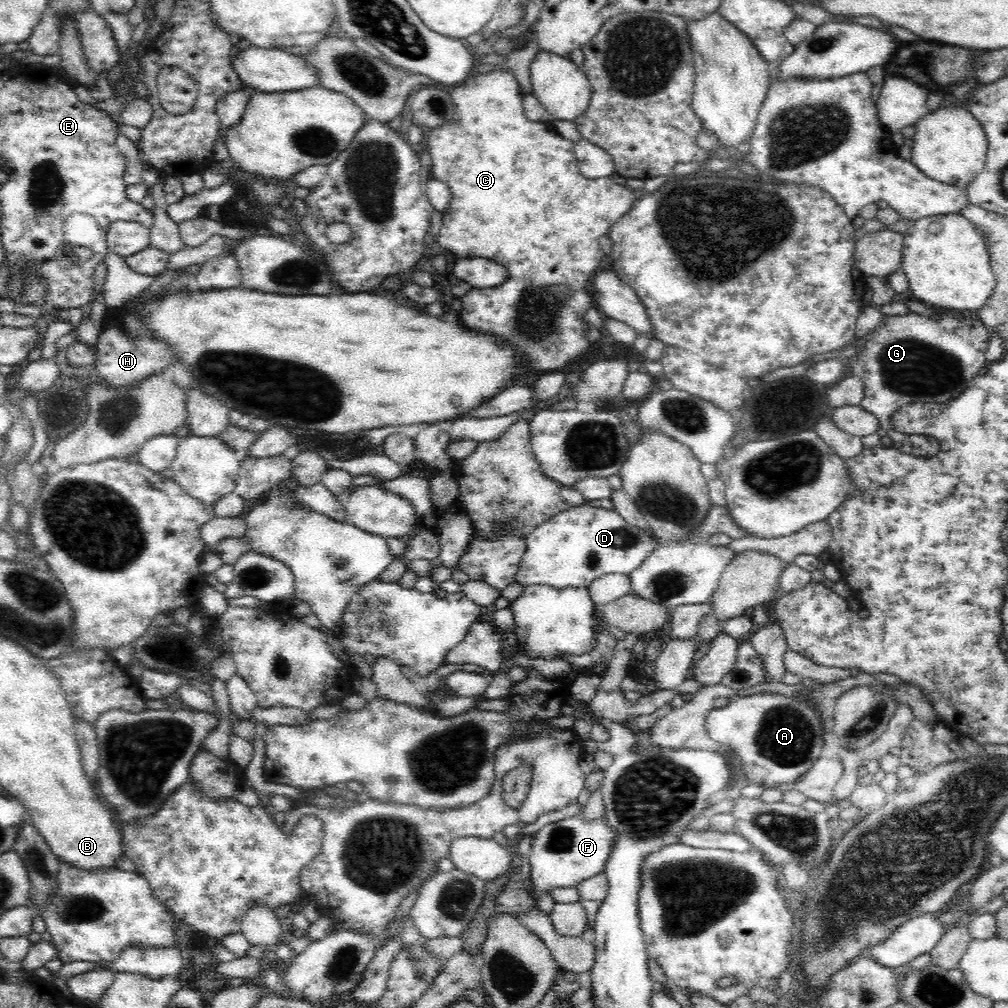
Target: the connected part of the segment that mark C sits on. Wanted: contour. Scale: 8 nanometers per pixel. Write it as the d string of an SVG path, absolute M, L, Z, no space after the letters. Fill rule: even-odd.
M494 69L490 72L485 70L478 72L462 82L462 86L454 88L450 95L452 95L452 101L456 103L452 122L429 129L425 135L428 152L432 159L432 178L445 182L452 191L452 200L450 200L446 214L442 214L443 225L436 240L443 252L454 254L460 258L478 258L480 256L498 262L507 270L506 280L502 284L490 288L473 287L468 294L462 296L460 298L462 309L459 312L459 318L462 318L462 322L470 330L478 330L482 334L496 334L494 338L508 342L510 346L520 352L519 355L524 358L526 366L530 366L528 370L540 370L544 373L562 371L570 362L580 358L582 354L591 354L594 345L588 342L589 324L584 316L595 304L593 296L588 290L588 282L593 280L596 268L604 255L598 240L600 240L600 236L609 234L610 228L616 224L620 216L624 216L632 208L639 194L625 185L617 184L612 177L586 178L578 169L574 143L568 138L562 138L551 122L532 122L525 115L522 102L523 92L520 91L520 83L512 75L512 71Z

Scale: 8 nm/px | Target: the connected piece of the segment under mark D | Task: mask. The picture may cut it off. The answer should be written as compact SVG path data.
M588 502L556 514L556 517L550 518L548 522L540 524L536 530L532 530L532 534L524 541L527 549L520 560L515 582L522 586L545 584L561 589L566 587L586 588L592 584L593 580L606 574L629 575L662 544L673 544L672 542L662 542L653 531L630 525L616 510L594 508Z

